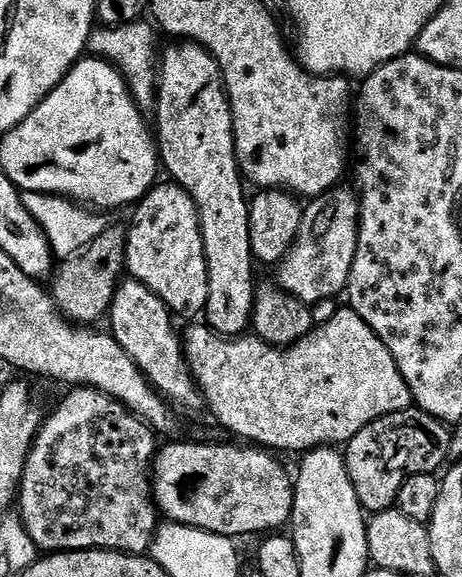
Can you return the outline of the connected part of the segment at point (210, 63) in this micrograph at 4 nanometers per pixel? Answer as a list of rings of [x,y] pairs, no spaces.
[[[175,42],[172,48],[162,49],[161,63],[157,68],[157,99],[153,105],[155,120],[159,123],[159,132],[157,128],[157,151],[162,167],[165,169],[174,183],[180,184],[193,198],[193,202],[199,207],[199,225],[203,231],[203,245],[205,246],[205,258],[207,259],[207,273],[209,274],[209,302],[205,313],[206,323],[212,332],[218,332],[220,336],[228,338],[238,338],[248,331],[253,324],[253,313],[255,310],[255,290],[257,279],[255,280],[255,268],[251,254],[251,239],[249,238],[249,196],[243,193],[243,184],[245,177],[239,171],[239,159],[235,156],[235,116],[231,112],[231,100],[227,96],[227,83],[223,80],[223,71],[214,56],[207,49],[202,48],[194,42]]]

